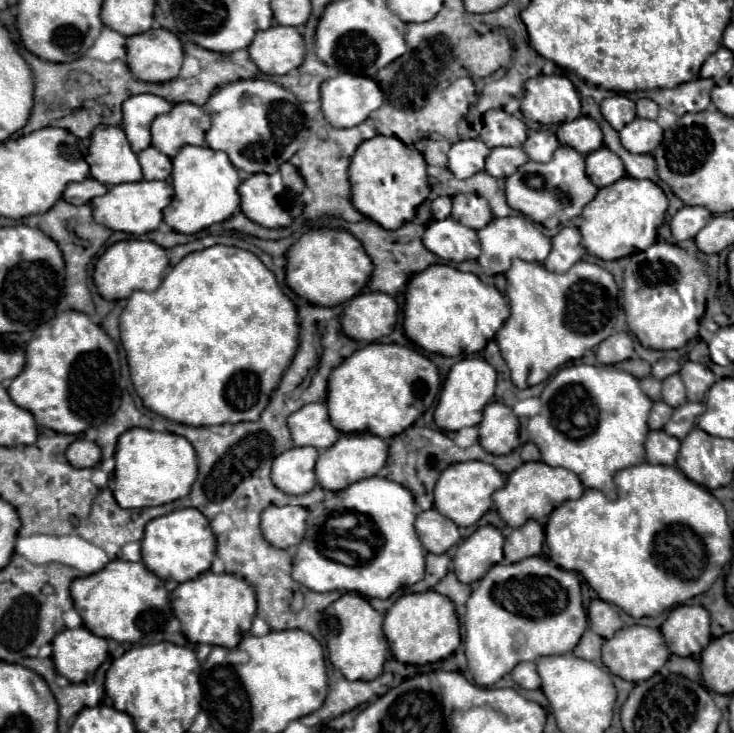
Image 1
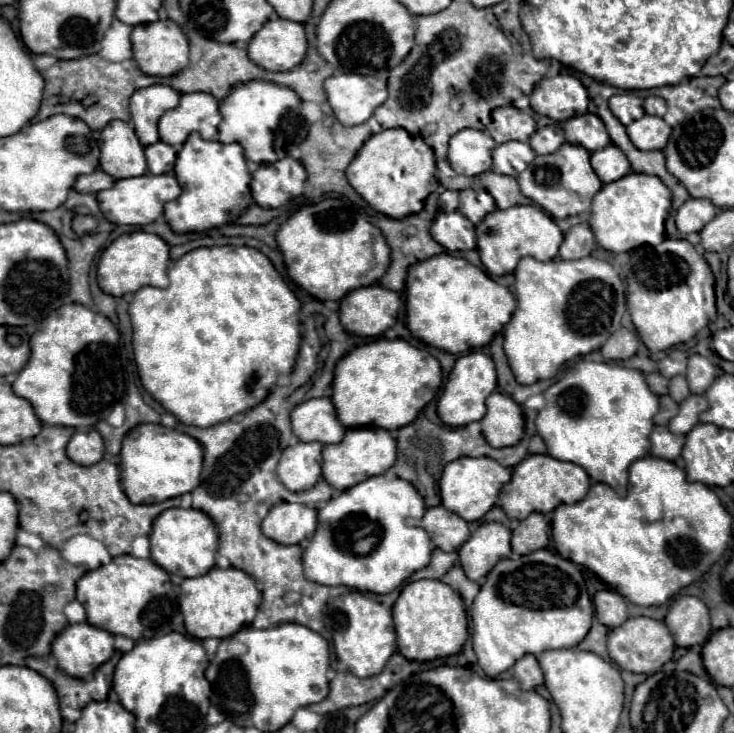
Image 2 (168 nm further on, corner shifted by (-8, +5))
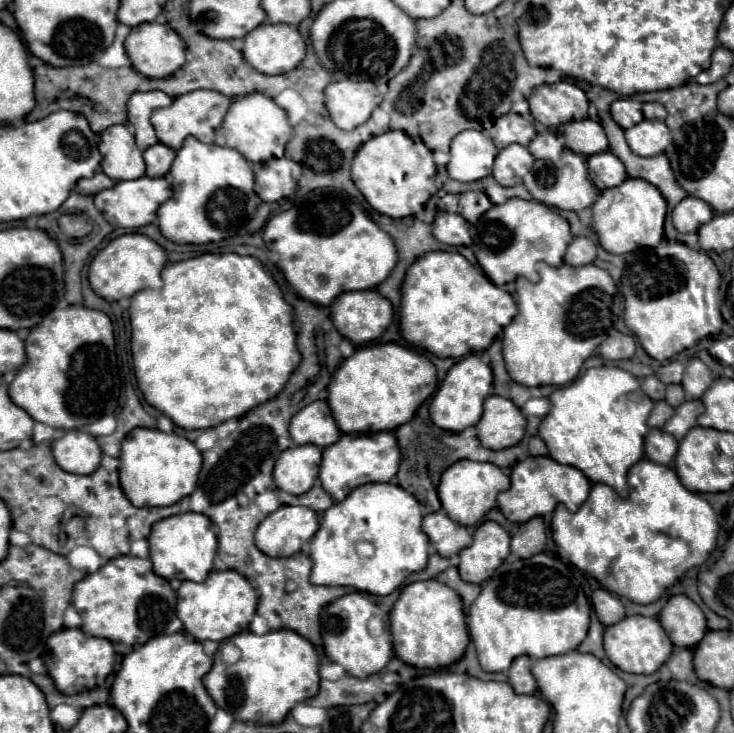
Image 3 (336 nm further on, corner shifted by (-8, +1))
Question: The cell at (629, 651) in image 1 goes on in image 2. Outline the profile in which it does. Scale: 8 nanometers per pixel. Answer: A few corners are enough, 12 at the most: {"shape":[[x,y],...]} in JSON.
{"shape":[[630,617],[608,633],[608,655],[650,675],[672,659],[664,621]]}

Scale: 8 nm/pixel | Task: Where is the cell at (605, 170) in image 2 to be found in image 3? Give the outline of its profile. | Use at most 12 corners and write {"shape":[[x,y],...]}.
{"shape":[[610,151],[590,155],[590,179],[600,191],[628,177]]}

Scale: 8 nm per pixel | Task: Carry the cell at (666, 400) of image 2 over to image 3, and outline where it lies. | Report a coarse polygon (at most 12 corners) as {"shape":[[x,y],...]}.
{"shape":[[658,401],[648,417],[648,427],[664,427],[674,407]]}

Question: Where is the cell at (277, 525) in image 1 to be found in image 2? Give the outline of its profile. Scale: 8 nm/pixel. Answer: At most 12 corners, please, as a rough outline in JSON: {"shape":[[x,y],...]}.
{"shape":[[280,503],[262,533],[282,545],[310,539],[316,509]]}

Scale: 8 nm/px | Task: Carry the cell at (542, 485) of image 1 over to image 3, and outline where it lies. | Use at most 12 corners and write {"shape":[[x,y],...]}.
{"shape":[[550,457],[512,467],[498,493],[508,521],[524,523],[564,503],[576,511],[590,479]]}

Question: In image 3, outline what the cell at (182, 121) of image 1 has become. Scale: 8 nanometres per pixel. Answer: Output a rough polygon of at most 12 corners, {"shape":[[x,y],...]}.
{"shape":[[218,91],[156,109],[158,141],[174,151],[188,135],[212,143],[230,101]]}

